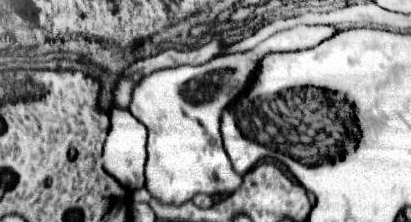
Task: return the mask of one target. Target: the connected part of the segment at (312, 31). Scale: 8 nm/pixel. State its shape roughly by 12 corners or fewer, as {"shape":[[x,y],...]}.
{"shape":[[329,25],[247,53],[145,75],[127,109],[147,127],[145,189],[161,205],[233,193],[221,111],[265,53],[309,49]]}

